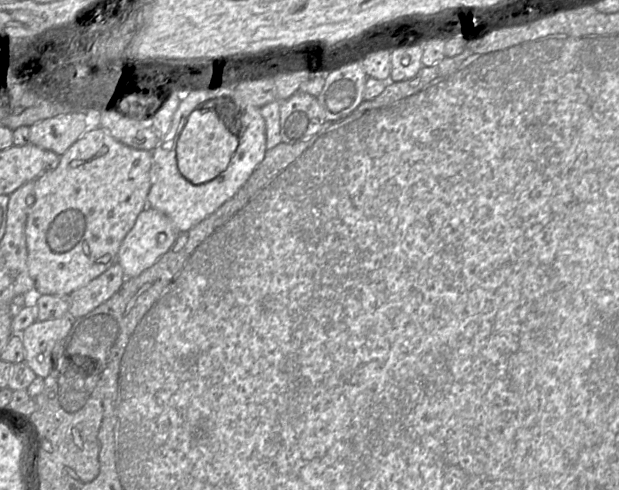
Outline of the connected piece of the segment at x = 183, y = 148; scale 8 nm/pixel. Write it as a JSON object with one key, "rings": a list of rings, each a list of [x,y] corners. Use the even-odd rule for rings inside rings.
{"rings":[[[207,102],[202,108],[195,109],[186,121],[176,144],[177,166],[180,173],[193,184],[204,184],[222,173],[239,145],[242,124],[231,130],[219,116],[219,109],[226,110],[228,104],[215,105]]]}

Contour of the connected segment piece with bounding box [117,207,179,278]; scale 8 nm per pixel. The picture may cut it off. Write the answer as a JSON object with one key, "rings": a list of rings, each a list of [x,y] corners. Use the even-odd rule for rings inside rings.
{"rings":[[[146,207],[137,216],[134,226],[123,239],[117,263],[122,267],[125,278],[134,278],[150,268],[175,243],[179,232],[173,222],[162,212]]]}

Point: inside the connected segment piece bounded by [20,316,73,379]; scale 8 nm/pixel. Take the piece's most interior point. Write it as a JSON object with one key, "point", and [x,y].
{"point":[39,339]}

